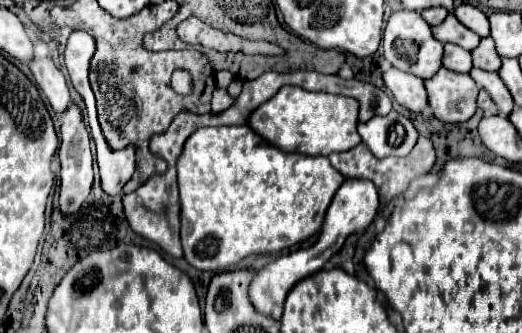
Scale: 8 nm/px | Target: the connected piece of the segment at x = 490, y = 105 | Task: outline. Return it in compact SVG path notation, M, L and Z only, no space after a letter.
M482 89L480 95L478 95L478 107L484 111L484 115L496 115L498 113L498 107L496 103L490 99L490 95Z

